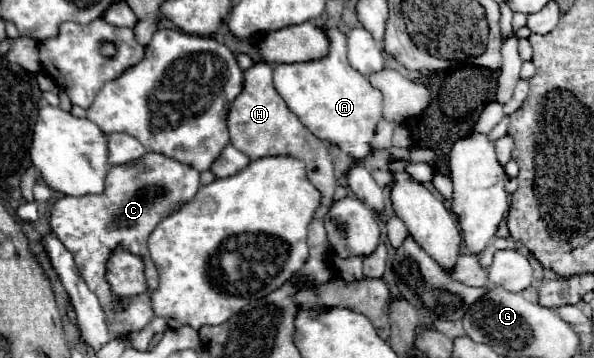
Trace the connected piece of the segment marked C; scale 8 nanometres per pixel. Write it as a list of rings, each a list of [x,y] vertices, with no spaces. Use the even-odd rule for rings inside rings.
[[[146,153],[144,159],[140,157],[138,161],[132,161],[132,163],[126,163],[126,165],[114,165],[108,175],[106,175],[106,189],[102,195],[84,195],[84,197],[60,197],[52,209],[52,217],[50,217],[50,227],[52,231],[58,235],[58,239],[64,243],[64,247],[74,255],[74,261],[78,265],[78,271],[82,275],[82,279],[88,283],[88,287],[96,293],[96,297],[100,299],[102,303],[102,309],[106,313],[106,323],[108,323],[108,331],[112,337],[126,337],[134,331],[140,331],[146,323],[152,321],[154,317],[154,311],[150,307],[150,293],[158,287],[158,271],[156,271],[156,265],[154,261],[150,259],[148,255],[148,249],[146,249],[146,241],[148,241],[148,235],[152,233],[152,229],[156,229],[156,225],[168,217],[170,213],[178,211],[186,201],[190,201],[190,197],[196,195],[200,187],[200,173],[192,167],[192,165],[186,165],[186,163],[180,163],[180,161],[174,161],[162,153]],[[116,245],[124,245],[124,249],[128,249],[130,253],[136,253],[144,259],[146,263],[146,281],[148,281],[148,287],[150,291],[144,293],[144,295],[138,295],[134,299],[122,299],[118,301],[112,293],[110,293],[110,287],[104,279],[104,265],[106,265],[106,259],[110,255],[110,251],[116,247]]]

